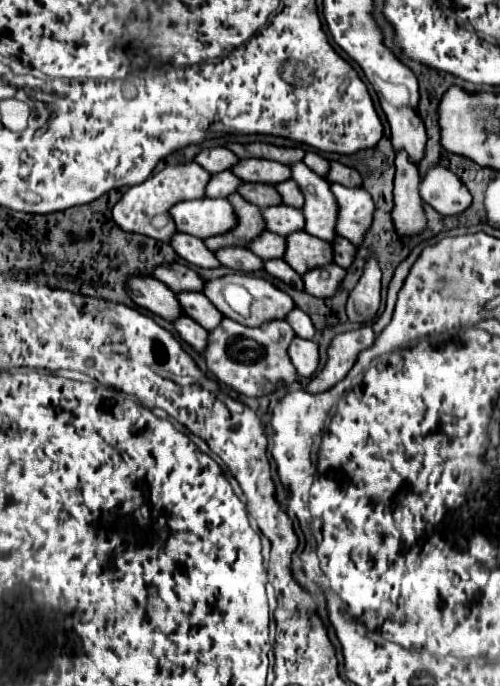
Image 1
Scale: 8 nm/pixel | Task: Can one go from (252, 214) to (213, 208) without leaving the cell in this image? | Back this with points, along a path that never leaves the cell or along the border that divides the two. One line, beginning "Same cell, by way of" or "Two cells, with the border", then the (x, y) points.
Two cells, with the border (204, 240), (229, 233), (238, 225), (238, 216), (227, 198)

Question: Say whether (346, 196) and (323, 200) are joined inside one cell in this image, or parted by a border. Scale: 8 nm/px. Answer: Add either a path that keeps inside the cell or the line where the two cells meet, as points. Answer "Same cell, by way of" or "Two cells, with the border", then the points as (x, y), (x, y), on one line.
Two cells, with the border (331, 184), (332, 193), (336, 196), (336, 201), (338, 202), (339, 207), (338, 222), (336, 225), (337, 236)

